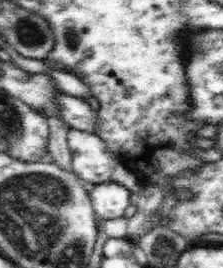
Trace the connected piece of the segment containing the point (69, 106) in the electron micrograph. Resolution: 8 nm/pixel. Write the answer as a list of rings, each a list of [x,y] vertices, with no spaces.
[[[61,93],[56,96],[56,105],[62,119],[70,128],[97,134],[98,129],[95,129],[94,126],[93,108],[86,100]]]

